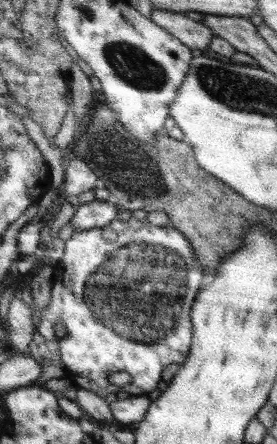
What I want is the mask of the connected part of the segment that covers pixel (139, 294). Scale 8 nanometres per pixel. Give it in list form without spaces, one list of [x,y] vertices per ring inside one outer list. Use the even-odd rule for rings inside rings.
[[[117,217],[112,223],[98,228],[74,229],[71,238],[64,242],[63,251],[63,257],[58,259],[54,268],[51,299],[46,301],[41,310],[39,333],[53,350],[55,343],[59,341],[61,359],[76,387],[102,398],[109,393],[126,397],[154,396],[162,382],[161,373],[165,367],[182,364],[186,360],[193,333],[191,305],[200,290],[199,284],[206,275],[202,265],[193,257],[186,235],[170,225],[158,227],[150,224],[147,219],[137,220],[131,217],[128,221],[123,221]],[[57,323],[66,327],[63,338],[55,336]],[[117,371],[127,371],[132,377],[131,383],[123,386],[111,384],[107,375]]]

